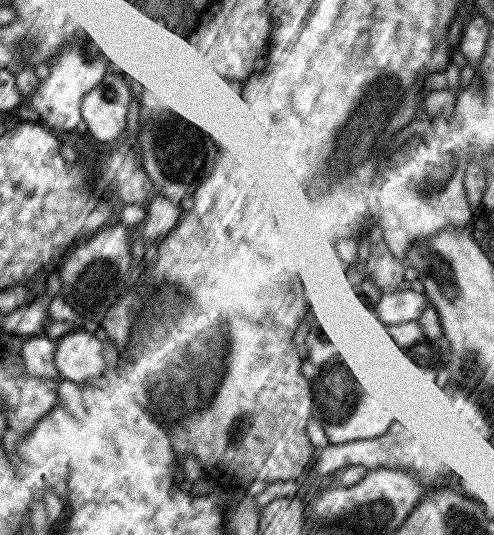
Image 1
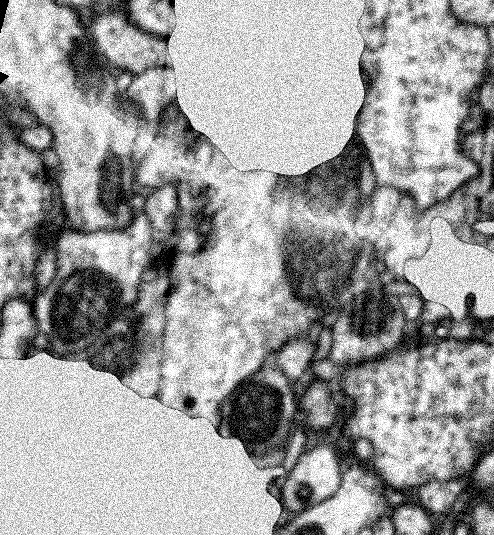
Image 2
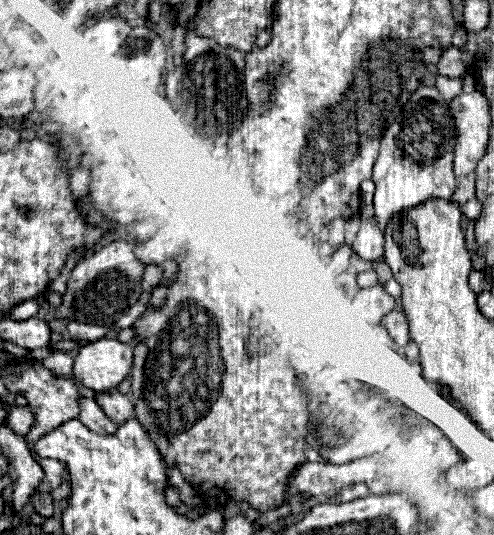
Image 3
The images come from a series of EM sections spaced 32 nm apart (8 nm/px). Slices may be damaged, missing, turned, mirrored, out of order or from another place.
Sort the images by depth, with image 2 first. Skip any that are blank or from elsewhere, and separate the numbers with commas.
2, 1, 3

